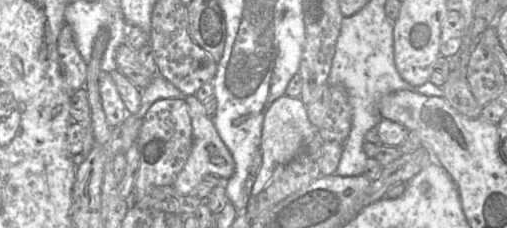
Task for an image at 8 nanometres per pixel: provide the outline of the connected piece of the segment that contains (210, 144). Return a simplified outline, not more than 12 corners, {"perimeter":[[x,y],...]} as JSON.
{"perimeter":[[186,97],[192,148],[173,187],[193,195],[205,175],[233,175],[232,154],[204,103]]}

